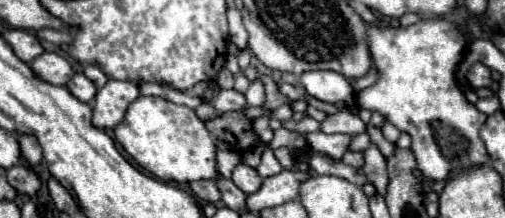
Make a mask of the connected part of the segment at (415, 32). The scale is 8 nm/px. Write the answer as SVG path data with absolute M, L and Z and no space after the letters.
M445 18L419 20L407 28L377 28L369 24L369 42L379 80L357 92L357 106L379 112L395 128L411 136L411 150L425 180L445 182L451 174L489 162L479 130L487 116L463 94L455 70L463 60L467 42Z

